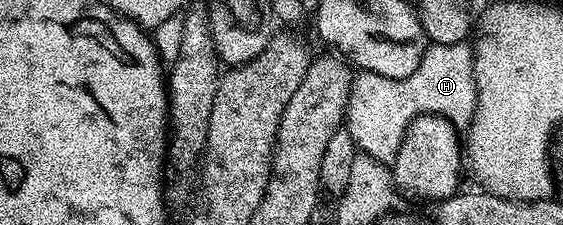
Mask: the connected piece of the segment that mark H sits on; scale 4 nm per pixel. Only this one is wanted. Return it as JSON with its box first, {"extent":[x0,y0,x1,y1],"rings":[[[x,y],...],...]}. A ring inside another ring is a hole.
{"extent":[345,42,475,164],"rings":[[[470,42],[453,45],[431,43],[421,65],[404,79],[390,79],[372,71],[354,76],[347,102],[345,126],[356,148],[383,164],[390,164],[403,140],[407,126],[419,115],[443,115],[457,129],[467,129],[475,115],[475,53]]]}

